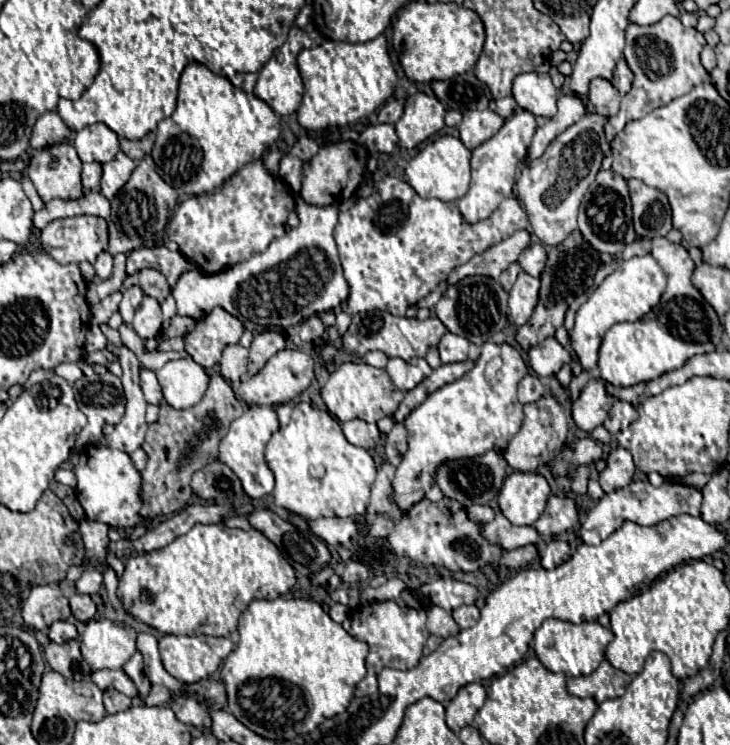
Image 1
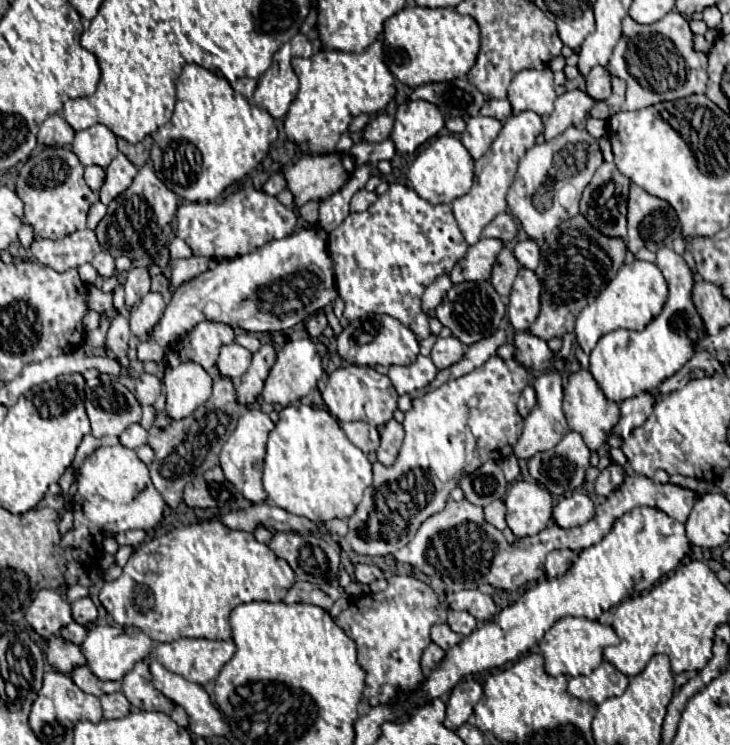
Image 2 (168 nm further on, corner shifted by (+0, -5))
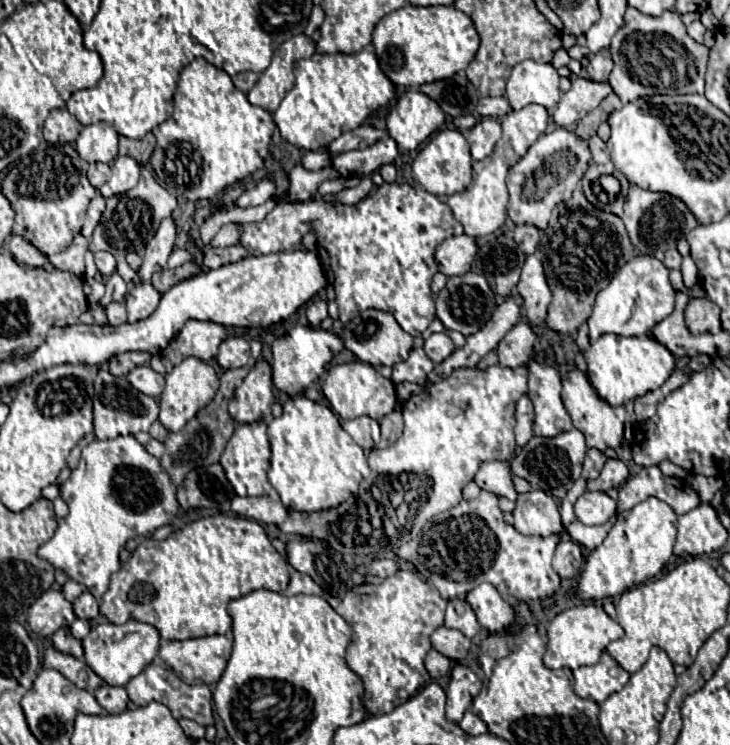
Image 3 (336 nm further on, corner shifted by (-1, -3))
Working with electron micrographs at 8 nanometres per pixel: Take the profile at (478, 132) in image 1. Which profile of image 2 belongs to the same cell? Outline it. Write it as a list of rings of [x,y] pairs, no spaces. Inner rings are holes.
[[[482,115],[473,116],[467,120],[467,130],[461,134],[461,142],[469,150],[469,154],[479,160],[489,150],[499,130],[501,124],[497,120]]]

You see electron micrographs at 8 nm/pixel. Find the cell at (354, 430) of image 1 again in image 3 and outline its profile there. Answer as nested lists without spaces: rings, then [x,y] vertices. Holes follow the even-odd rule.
[[[360,416],[354,420],[342,420],[342,428],[356,440],[358,446],[362,446],[366,452],[372,450],[380,440],[380,426],[377,421]]]

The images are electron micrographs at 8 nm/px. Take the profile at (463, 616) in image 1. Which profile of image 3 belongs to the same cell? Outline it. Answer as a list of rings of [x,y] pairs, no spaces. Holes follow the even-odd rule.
[[[450,600],[448,608],[446,608],[446,622],[448,628],[456,628],[460,630],[464,636],[474,638],[480,630],[480,624],[476,620],[474,610],[470,608],[470,604],[466,600]]]

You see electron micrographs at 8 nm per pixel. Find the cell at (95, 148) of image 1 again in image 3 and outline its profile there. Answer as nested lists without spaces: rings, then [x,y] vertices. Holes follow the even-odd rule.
[[[106,122],[84,126],[76,150],[86,162],[112,162],[118,156],[118,132]]]

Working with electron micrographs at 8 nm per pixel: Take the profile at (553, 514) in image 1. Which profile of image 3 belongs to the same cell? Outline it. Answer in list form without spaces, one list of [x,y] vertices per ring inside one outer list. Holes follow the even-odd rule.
[[[586,490],[574,504],[576,520],[586,526],[604,524],[612,514],[616,514],[616,502],[604,492]]]

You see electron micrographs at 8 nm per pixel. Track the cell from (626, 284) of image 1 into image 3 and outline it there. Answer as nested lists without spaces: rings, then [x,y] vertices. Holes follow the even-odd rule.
[[[634,256],[620,268],[610,284],[598,292],[594,310],[588,318],[590,340],[594,342],[608,332],[620,336],[644,336],[674,310],[674,298],[676,292],[668,280],[666,266],[654,256]]]

